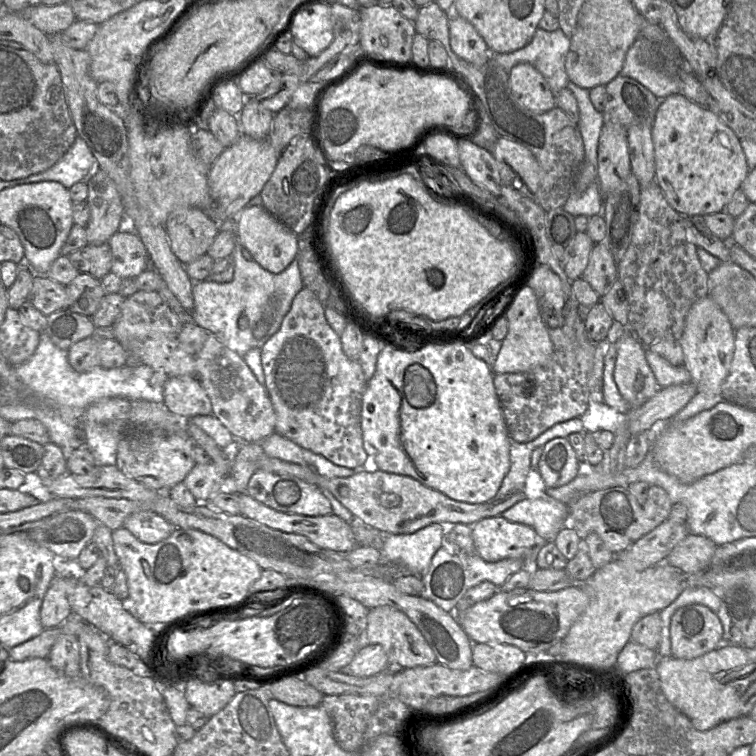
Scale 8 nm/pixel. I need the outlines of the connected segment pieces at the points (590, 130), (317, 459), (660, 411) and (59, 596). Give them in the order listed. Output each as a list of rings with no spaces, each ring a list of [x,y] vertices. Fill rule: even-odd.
[[[569,81],[567,88],[575,96],[579,107],[578,128],[585,149],[585,160],[598,166],[598,141],[604,124],[602,112],[597,111],[589,96],[589,90]]]
[[[273,433],[259,443],[266,456],[309,467],[324,477],[346,478],[365,472],[365,465],[354,469],[335,465],[322,455],[304,449],[277,433]]]
[[[692,382],[660,388],[652,398],[629,414],[631,436],[647,431],[659,420],[670,421],[697,393]]]
[[[56,574],[50,583],[40,609],[40,620],[44,629],[58,627],[72,615],[66,590],[67,577]]]

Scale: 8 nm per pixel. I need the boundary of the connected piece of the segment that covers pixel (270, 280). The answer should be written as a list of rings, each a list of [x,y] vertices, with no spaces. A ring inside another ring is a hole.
[[[238,217],[218,225],[219,231],[230,231],[236,235],[236,246],[230,256],[235,264],[234,277],[231,282],[226,283],[209,279],[194,282],[194,306],[190,320],[215,334],[229,349],[243,357],[251,349],[261,349],[279,330],[293,299],[304,285],[296,258],[282,273],[273,274],[257,262],[248,261],[243,257],[243,246],[238,243]]]

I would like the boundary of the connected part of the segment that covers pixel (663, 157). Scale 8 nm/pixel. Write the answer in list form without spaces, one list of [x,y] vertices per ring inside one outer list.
[[[681,94],[660,101],[652,124],[655,181],[669,205],[680,215],[705,217],[724,211],[736,191],[740,190],[749,168],[740,139],[706,106],[698,105]]]

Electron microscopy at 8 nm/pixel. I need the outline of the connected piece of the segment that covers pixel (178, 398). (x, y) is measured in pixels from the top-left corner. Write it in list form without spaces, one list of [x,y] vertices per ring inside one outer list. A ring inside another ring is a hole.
[[[195,376],[170,377],[164,385],[163,403],[184,421],[212,414],[211,401]]]

